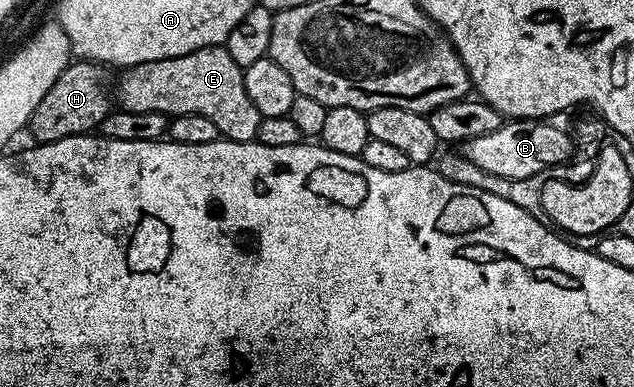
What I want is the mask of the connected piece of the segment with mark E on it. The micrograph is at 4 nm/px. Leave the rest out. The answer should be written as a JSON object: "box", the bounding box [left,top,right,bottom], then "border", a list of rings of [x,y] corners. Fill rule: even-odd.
{"box":[119,45,260,142],"border":[[[223,45],[207,46],[186,56],[143,62],[123,71],[119,109],[138,112],[201,114],[219,128],[230,142],[250,142],[260,133],[260,113],[246,96],[244,72]]]}

